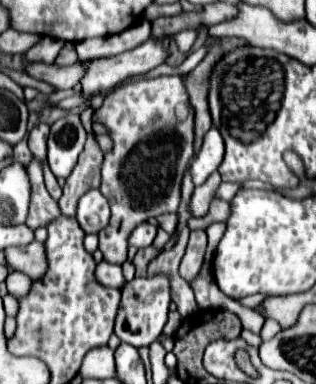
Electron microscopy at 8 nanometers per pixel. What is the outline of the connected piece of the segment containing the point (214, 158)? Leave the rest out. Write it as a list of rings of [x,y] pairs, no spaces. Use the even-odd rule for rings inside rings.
[[[210,128],[208,134],[204,136],[202,148],[196,154],[192,166],[190,166],[190,174],[192,174],[192,182],[194,186],[200,186],[206,182],[206,178],[220,166],[224,158],[224,140],[218,132],[218,128]]]

